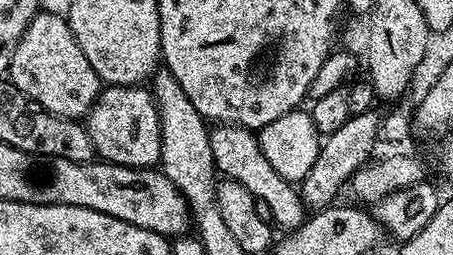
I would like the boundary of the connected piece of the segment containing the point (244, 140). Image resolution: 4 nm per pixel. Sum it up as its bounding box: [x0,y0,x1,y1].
[209,123,305,231]

